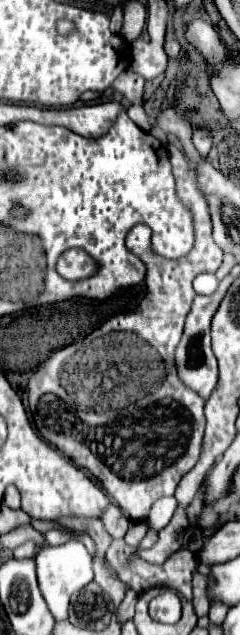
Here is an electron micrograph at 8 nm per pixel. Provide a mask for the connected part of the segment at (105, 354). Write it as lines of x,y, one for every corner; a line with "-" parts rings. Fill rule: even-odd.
169,144
167,150
173,164
179,198
183,198
181,202
193,212
195,218
193,250
179,260
155,256
149,248
151,230
147,226
135,226
127,236
127,248
147,264
147,296
133,312
113,316
83,340
53,352
37,370
33,370
27,384
29,408
39,434
51,446
75,460
79,468
87,468
119,504
123,514
135,522
147,520
155,500
161,496
173,496
179,480
197,464
201,456
201,442
205,434
205,400
179,380
179,374
175,372
175,348
181,340
183,324
195,298
195,290
191,286
193,278
203,272
217,272
223,260
223,250
211,238
211,214
207,210
207,198
197,186
195,166
179,148

